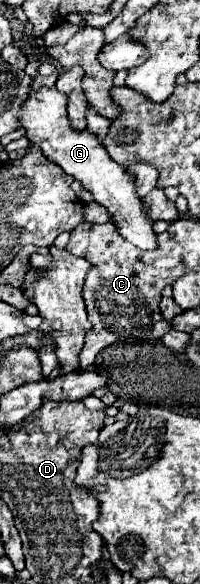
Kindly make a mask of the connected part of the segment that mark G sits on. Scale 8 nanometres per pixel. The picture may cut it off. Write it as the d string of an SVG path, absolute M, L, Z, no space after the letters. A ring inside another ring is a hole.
M40 88L30 92L28 100L20 110L20 122L26 128L26 138L32 144L38 144L44 156L56 162L66 174L74 176L82 186L92 194L94 202L104 206L120 232L120 236L132 242L140 250L156 248L156 232L152 228L152 220L146 214L146 204L136 194L134 176L126 172L124 166L118 166L98 138L88 130L74 130L66 112L66 94L60 94L56 88Z

